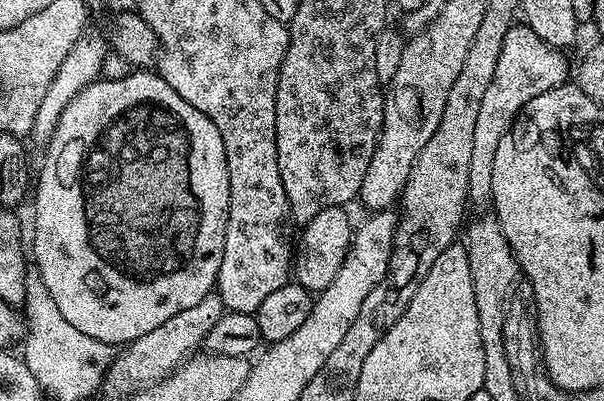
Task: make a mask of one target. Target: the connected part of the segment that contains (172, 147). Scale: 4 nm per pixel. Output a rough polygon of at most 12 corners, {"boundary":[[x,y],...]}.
{"boundary":[[99,78],[37,169],[57,309],[131,344],[215,291],[220,130]]}

